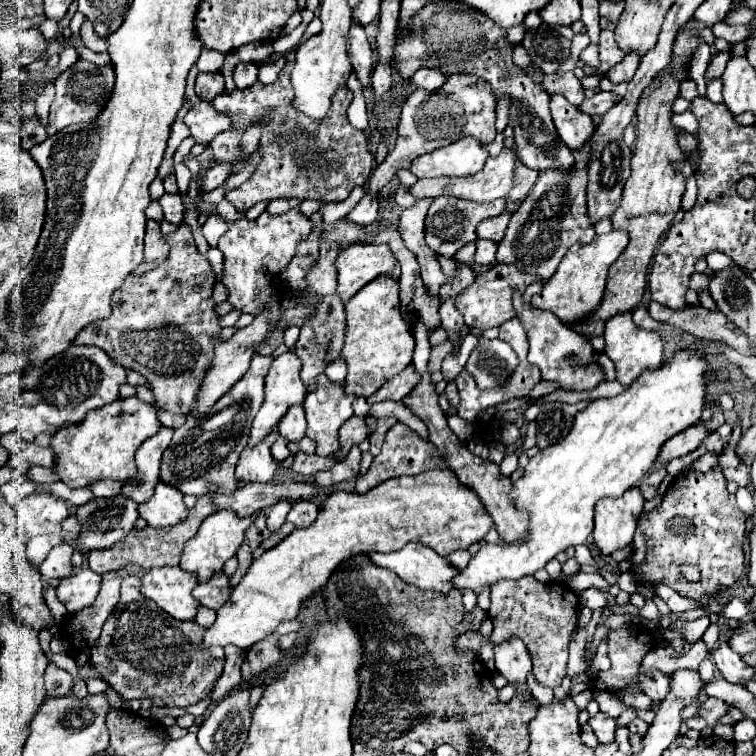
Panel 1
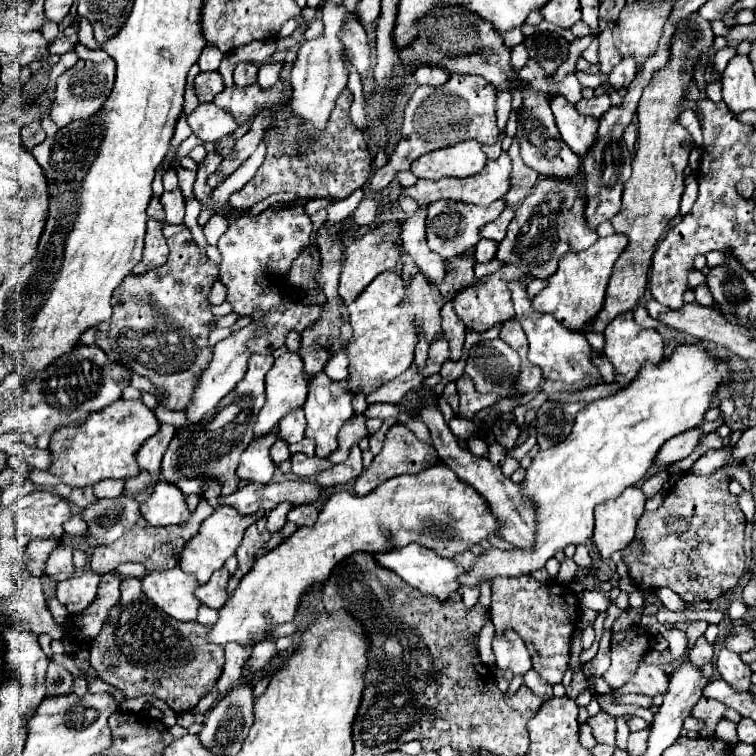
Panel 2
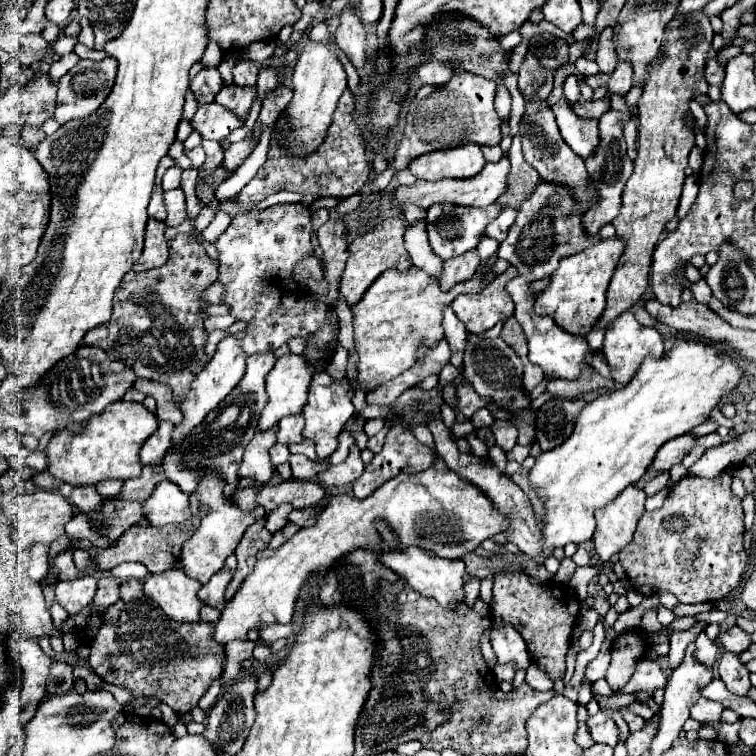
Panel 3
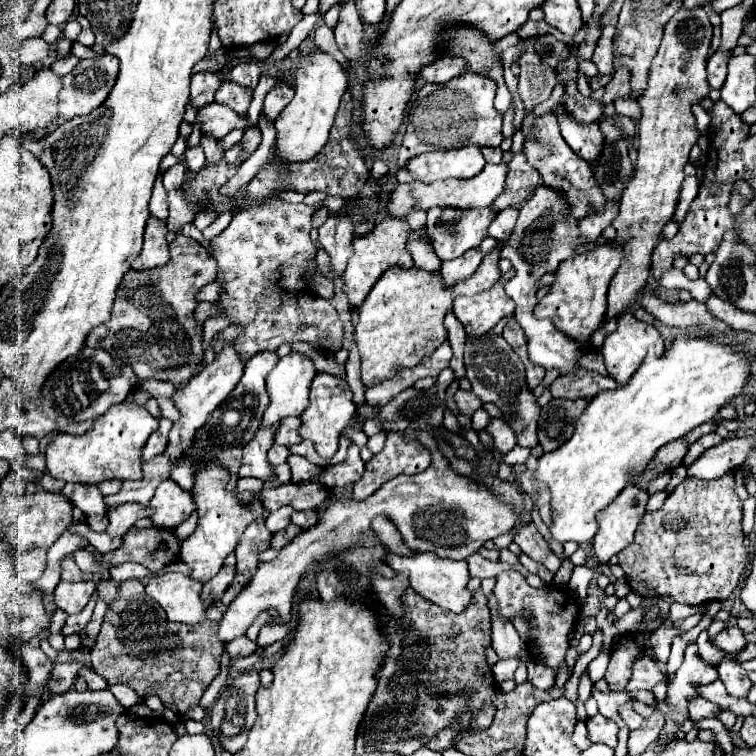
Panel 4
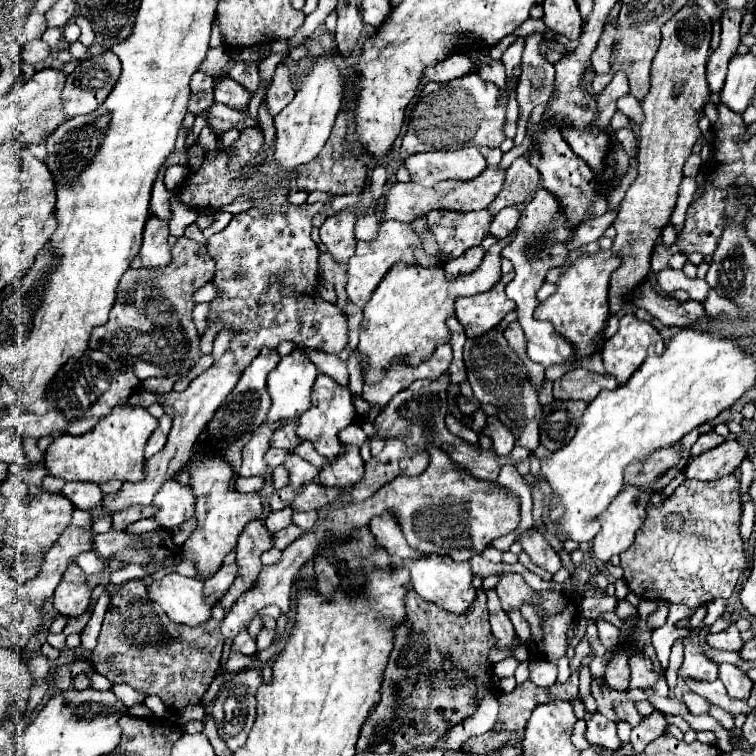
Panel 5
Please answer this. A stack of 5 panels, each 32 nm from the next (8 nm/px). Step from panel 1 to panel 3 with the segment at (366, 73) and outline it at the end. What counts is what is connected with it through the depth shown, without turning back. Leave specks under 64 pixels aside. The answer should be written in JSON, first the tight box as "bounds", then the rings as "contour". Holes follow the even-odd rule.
{"bounds":[336,4,366,68],"contour":[[[348,4],[340,14],[340,26],[336,28],[336,42],[338,42],[338,48],[350,58],[350,62],[356,68],[366,66],[364,26],[352,4]]]}

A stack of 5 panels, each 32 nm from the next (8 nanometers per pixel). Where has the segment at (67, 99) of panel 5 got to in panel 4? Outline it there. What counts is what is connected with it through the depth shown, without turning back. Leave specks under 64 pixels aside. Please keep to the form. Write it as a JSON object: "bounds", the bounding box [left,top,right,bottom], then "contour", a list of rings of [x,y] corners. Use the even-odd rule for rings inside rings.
{"bounds":[60,54,120,120],"contour":[[[104,54],[94,60],[80,60],[78,66],[62,78],[62,90],[60,90],[60,120],[70,120],[78,114],[90,114],[96,110],[106,98],[108,92],[114,88],[116,76],[120,70],[120,62],[112,54]]]}

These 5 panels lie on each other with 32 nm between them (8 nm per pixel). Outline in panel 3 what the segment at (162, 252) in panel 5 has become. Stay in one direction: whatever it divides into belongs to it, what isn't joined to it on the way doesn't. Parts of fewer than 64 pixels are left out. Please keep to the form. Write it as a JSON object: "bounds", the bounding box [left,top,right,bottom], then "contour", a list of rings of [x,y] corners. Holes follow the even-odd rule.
{"bounds":[132,218,168,272],"contour":[[[150,218],[148,226],[146,226],[146,260],[140,260],[132,266],[134,272],[144,272],[150,268],[158,268],[168,260],[168,242],[164,238],[164,230],[166,224]]]}

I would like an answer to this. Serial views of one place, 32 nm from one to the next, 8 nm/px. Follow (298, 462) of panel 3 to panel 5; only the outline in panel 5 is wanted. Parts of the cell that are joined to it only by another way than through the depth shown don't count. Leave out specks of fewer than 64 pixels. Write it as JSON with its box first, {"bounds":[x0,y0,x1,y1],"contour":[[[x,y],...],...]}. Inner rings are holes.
{"bounds":[284,454,318,492],"contour":[[[288,454],[284,460],[284,468],[288,470],[288,484],[300,492],[300,488],[308,482],[312,482],[318,476],[318,468],[314,468],[312,464],[308,464],[306,460],[302,460],[296,454]]]}

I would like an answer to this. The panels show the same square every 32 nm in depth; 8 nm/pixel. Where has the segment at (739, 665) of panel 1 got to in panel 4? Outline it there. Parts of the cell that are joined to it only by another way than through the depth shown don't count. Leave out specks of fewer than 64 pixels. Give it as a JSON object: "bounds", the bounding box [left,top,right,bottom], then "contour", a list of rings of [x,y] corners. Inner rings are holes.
{"bounds":[718,660,752,698],"contour":[[[734,660],[720,662],[718,664],[718,674],[720,674],[720,680],[724,682],[730,696],[736,696],[736,698],[746,698],[748,696],[748,690],[752,688],[752,682],[750,682],[746,670],[740,666],[740,662],[734,662]]]}

